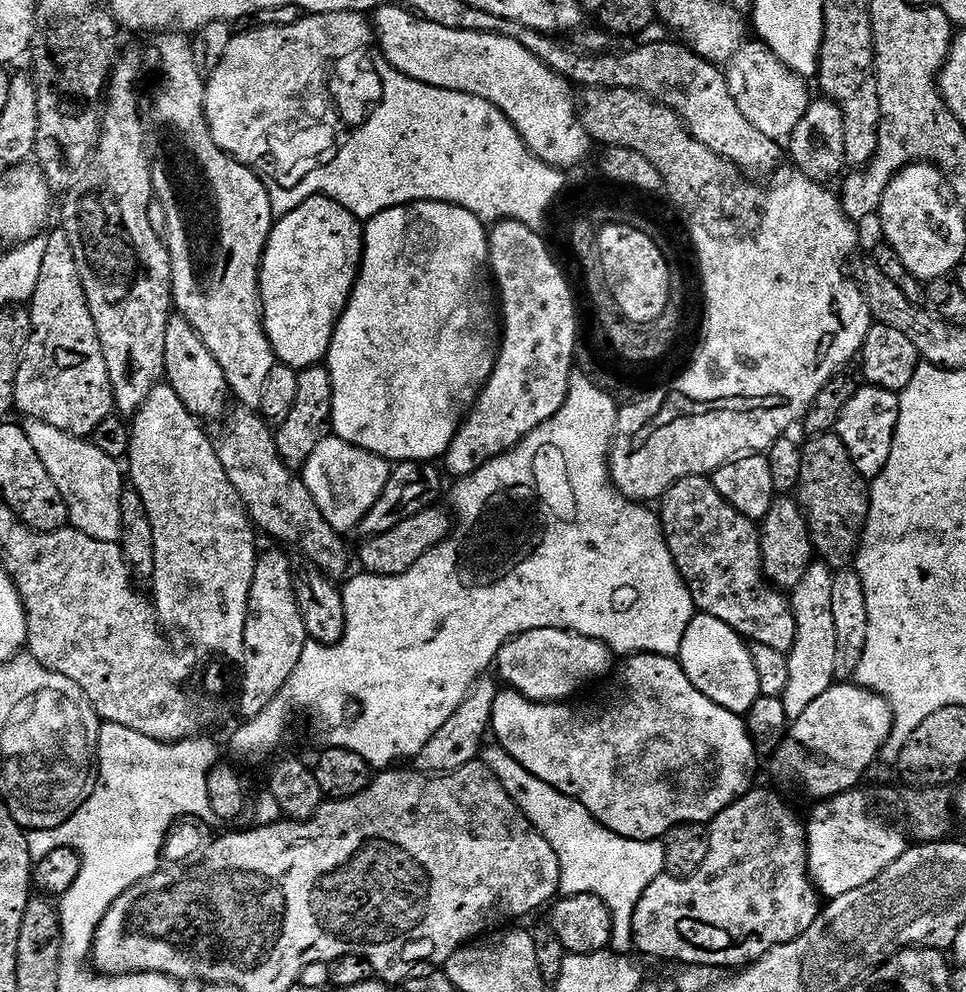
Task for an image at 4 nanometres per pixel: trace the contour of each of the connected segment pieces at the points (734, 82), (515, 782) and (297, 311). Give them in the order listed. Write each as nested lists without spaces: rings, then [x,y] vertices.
[[[745,42],[741,44],[723,69],[726,82],[730,86],[730,94],[734,94],[734,102],[738,102],[738,110],[750,118],[750,123],[762,130],[766,138],[777,142],[787,141],[792,135],[794,126],[802,122],[802,114],[806,114],[810,103],[808,88],[803,79],[794,75],[783,62],[770,51],[763,42]]]
[[[514,758],[508,759],[508,772],[497,774],[498,782],[506,790],[506,794],[517,804],[520,812],[538,830],[542,838],[550,844],[560,867],[560,892],[565,897],[596,896],[609,910],[612,911],[612,942],[611,951],[628,954],[633,951],[634,937],[632,935],[632,919],[634,912],[638,910],[640,899],[652,882],[665,875],[664,870],[664,845],[660,840],[627,840],[618,834],[614,834],[608,828],[601,826],[574,798],[554,790],[542,778],[534,778],[530,770],[526,770]]]
[[[316,196],[302,202],[300,206],[292,213],[279,217],[273,223],[272,233],[268,239],[268,245],[264,251],[264,257],[260,263],[260,305],[264,311],[264,329],[268,335],[270,346],[274,350],[277,361],[279,363],[290,366],[297,370],[306,368],[315,368],[325,363],[328,351],[332,345],[334,338],[334,330],[338,326],[338,322],[342,318],[342,314],[348,305],[348,299],[352,297],[352,287],[356,284],[356,279],[360,273],[360,263],[364,257],[364,224],[362,221],[351,213],[338,202],[332,201],[326,196]]]

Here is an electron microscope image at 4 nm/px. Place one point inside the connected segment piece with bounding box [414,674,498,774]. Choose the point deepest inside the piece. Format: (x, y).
(460, 742)

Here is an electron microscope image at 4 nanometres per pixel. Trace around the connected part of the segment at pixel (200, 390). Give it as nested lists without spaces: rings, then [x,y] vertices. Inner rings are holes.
[[[173,314],[168,320],[164,375],[166,382],[176,391],[178,398],[182,398],[186,410],[190,410],[193,416],[205,421],[216,420],[229,411],[230,389],[226,382],[226,374],[222,366],[218,366],[214,354],[210,354],[206,342],[202,342],[198,330],[190,326],[186,316]]]

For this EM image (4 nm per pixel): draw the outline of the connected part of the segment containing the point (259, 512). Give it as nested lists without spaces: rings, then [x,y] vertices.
[[[243,406],[237,409],[236,413],[233,411],[227,417],[228,440],[219,441],[216,453],[229,484],[255,527],[261,533],[269,532],[276,540],[293,540],[304,551],[301,553],[317,564],[325,576],[347,577],[348,548],[344,545],[345,537],[334,531],[326,518],[322,518],[322,510],[318,510],[318,502],[314,502],[303,479],[280,457],[276,433],[268,427],[259,411]]]

